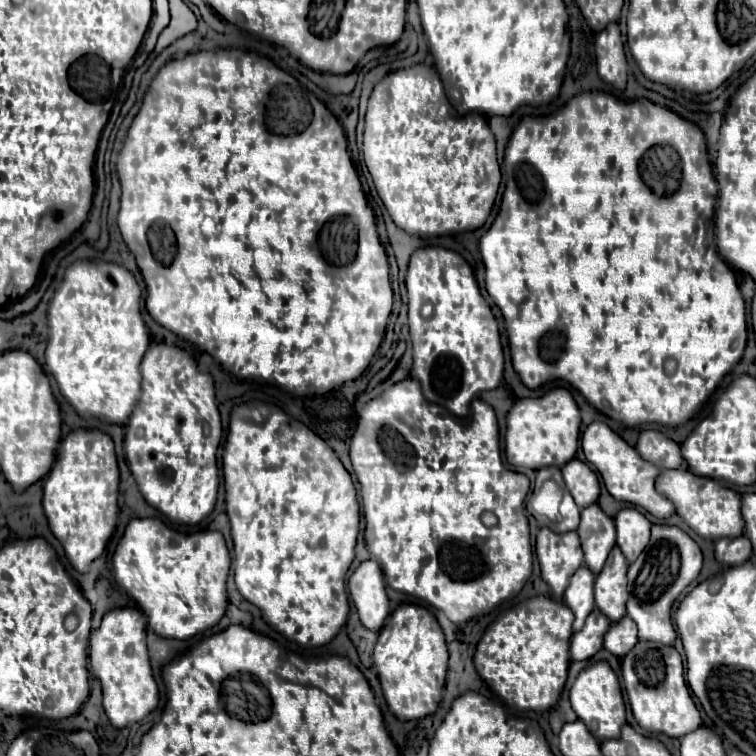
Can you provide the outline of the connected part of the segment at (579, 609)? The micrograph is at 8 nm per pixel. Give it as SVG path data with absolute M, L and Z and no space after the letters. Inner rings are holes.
M580 566L570 578L570 584L564 592L564 604L576 616L574 632L582 630L586 616L594 608L594 574L586 566Z

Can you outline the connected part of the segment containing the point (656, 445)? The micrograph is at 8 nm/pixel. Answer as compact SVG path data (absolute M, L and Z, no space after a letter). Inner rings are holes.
M644 430L638 438L636 450L638 454L642 454L642 458L646 458L648 462L654 462L654 466L662 470L680 468L682 464L680 446L658 430Z

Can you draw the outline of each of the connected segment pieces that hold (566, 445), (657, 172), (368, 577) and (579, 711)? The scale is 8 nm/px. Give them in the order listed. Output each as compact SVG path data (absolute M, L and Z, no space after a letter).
M554 388L540 398L518 400L506 416L506 460L512 466L540 470L546 466L562 468L574 458L580 438L580 410L566 388Z
M584 92L574 96L568 104L565 104L556 113L545 117L526 116L518 128L515 128L508 146L506 146L506 156L504 156L504 170L506 170L506 190L502 196L502 210L498 213L490 230L482 236L480 240L480 254L486 266L486 290L492 296L494 304L502 310L504 322L506 322L506 332L508 332L508 340L510 340L510 354L512 354L512 364L514 370L518 372L520 380L524 382L524 386L528 386L530 390L546 384L546 382L554 382L554 380L566 380L570 382L570 386L574 386L576 390L580 390L580 394L594 406L598 408L602 414L606 414L612 420L622 422L624 426L638 426L638 424L664 424L664 426L678 426L688 422L694 412L706 402L706 398L716 390L716 386L720 384L720 380L740 362L744 346L746 346L746 308L744 308L744 300L742 294L738 290L736 284L736 276L734 272L726 266L726 262L722 262L722 258L716 252L716 242L714 242L714 206L716 206L716 182L712 176L712 168L708 162L708 152L706 152L706 142L704 142L704 134L700 132L698 126L694 126L692 122L680 118L678 114L670 112L668 108L662 108L658 104L652 104L650 100L634 100L634 102L622 102L612 94L606 92Z
M376 560L362 562L348 580L350 596L356 604L362 624L368 630L378 632L390 612L390 600L386 594L384 574Z
M596 662L578 674L570 690L570 702L572 702L572 710L594 734L594 738L600 738L600 740L618 738L620 728L626 724L626 706L624 706L620 682L618 682L618 676L608 666L608 662Z

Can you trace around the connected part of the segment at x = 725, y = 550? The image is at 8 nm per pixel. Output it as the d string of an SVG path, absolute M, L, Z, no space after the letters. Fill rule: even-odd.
M738 536L738 538L720 538L716 542L714 548L714 558L720 564L728 564L728 566L736 566L746 562L752 556L752 546L750 540L746 536Z

